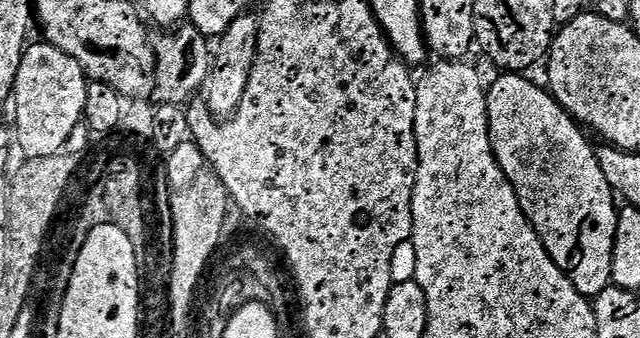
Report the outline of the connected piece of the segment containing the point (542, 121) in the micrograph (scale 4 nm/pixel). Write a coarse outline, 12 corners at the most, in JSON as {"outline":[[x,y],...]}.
{"outline":[[500,74],[486,138],[551,260],[612,279],[613,188],[543,87]]}

